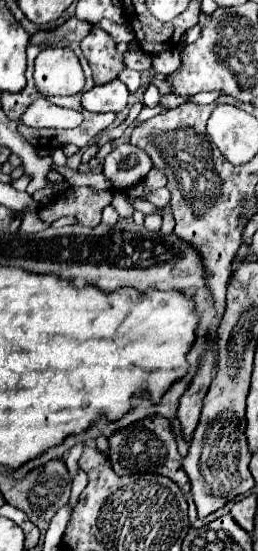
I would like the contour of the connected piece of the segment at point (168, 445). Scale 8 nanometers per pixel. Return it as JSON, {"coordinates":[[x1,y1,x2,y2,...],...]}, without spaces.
{"coordinates":[[150,417,150,419,144,419,142,423,134,425,134,427,122,429,122,431,114,433,108,439,108,443,110,443,108,459,110,459,112,469,118,475,158,473,158,475,164,475,164,477,172,479,182,489,182,493,190,493,190,481,188,481,188,477,186,477,186,473,180,465,182,457,178,453,176,439,170,431,170,423,164,417]]}

